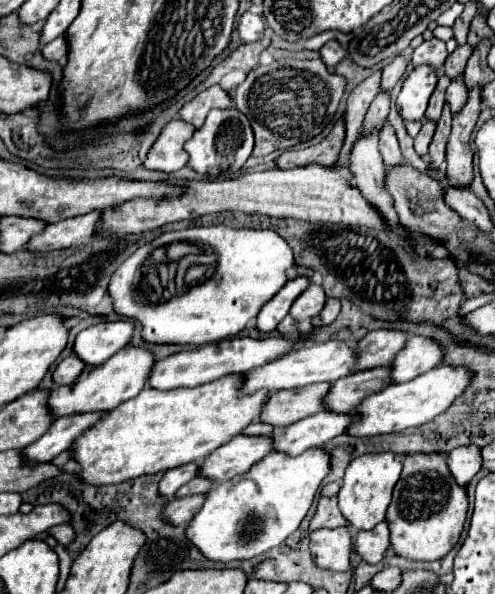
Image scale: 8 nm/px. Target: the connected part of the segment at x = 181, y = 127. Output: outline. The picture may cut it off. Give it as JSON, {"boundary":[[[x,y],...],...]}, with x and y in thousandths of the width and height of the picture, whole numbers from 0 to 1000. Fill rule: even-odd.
{"boundary":[[[349,200],[333,210],[325,227],[313,234],[313,244],[301,251],[289,281],[293,285],[317,285],[333,291],[362,288],[366,281],[378,278],[378,258],[370,251],[370,241],[390,231],[394,214]]]}

